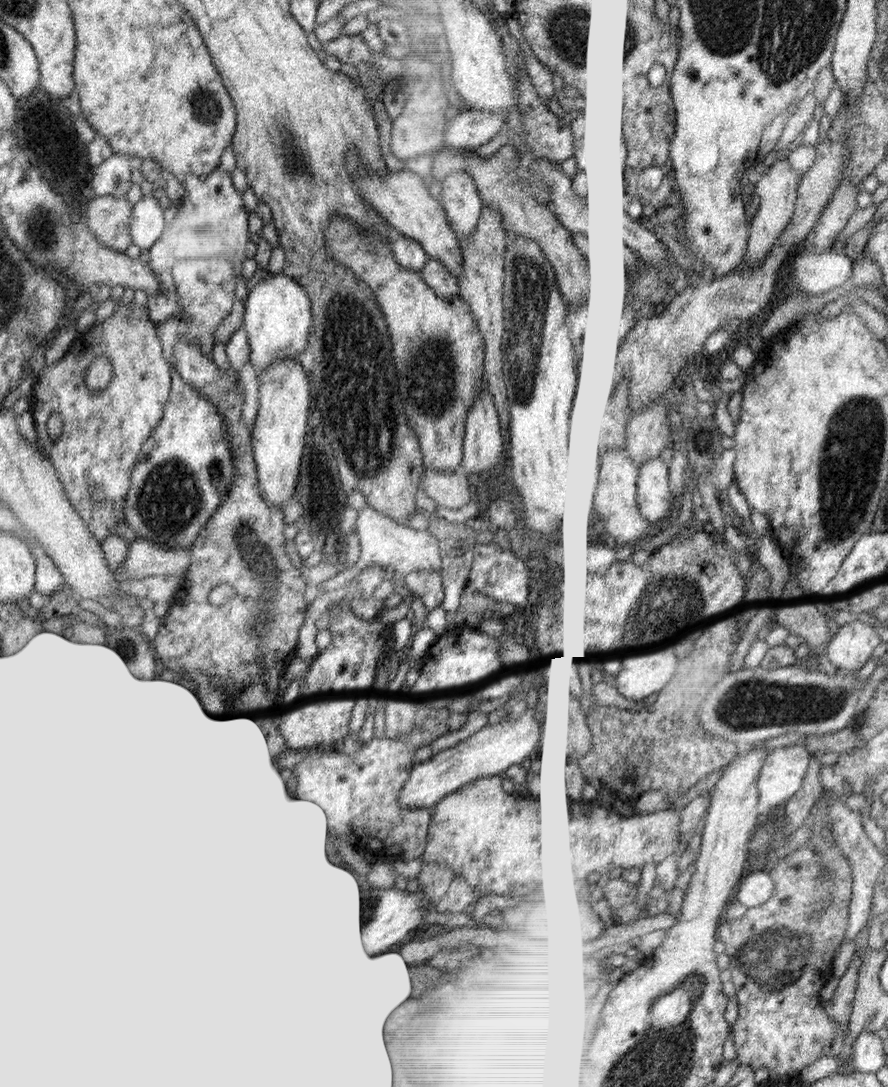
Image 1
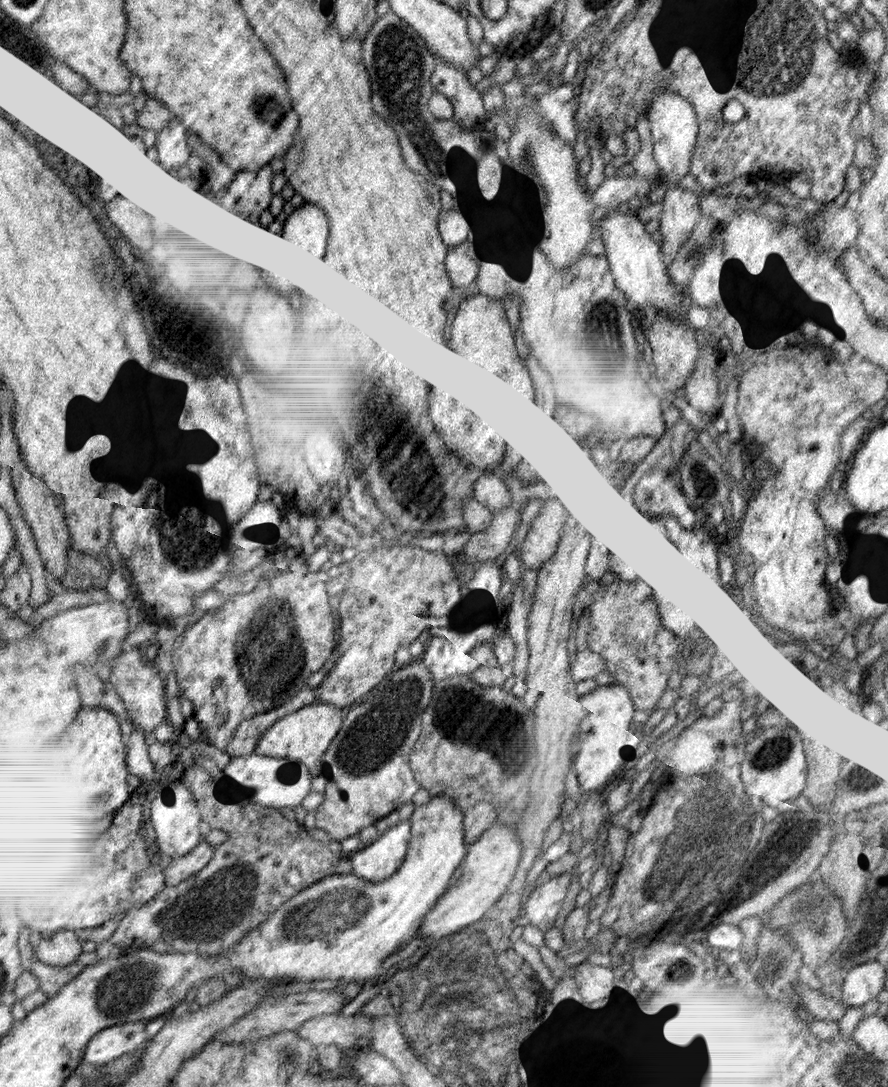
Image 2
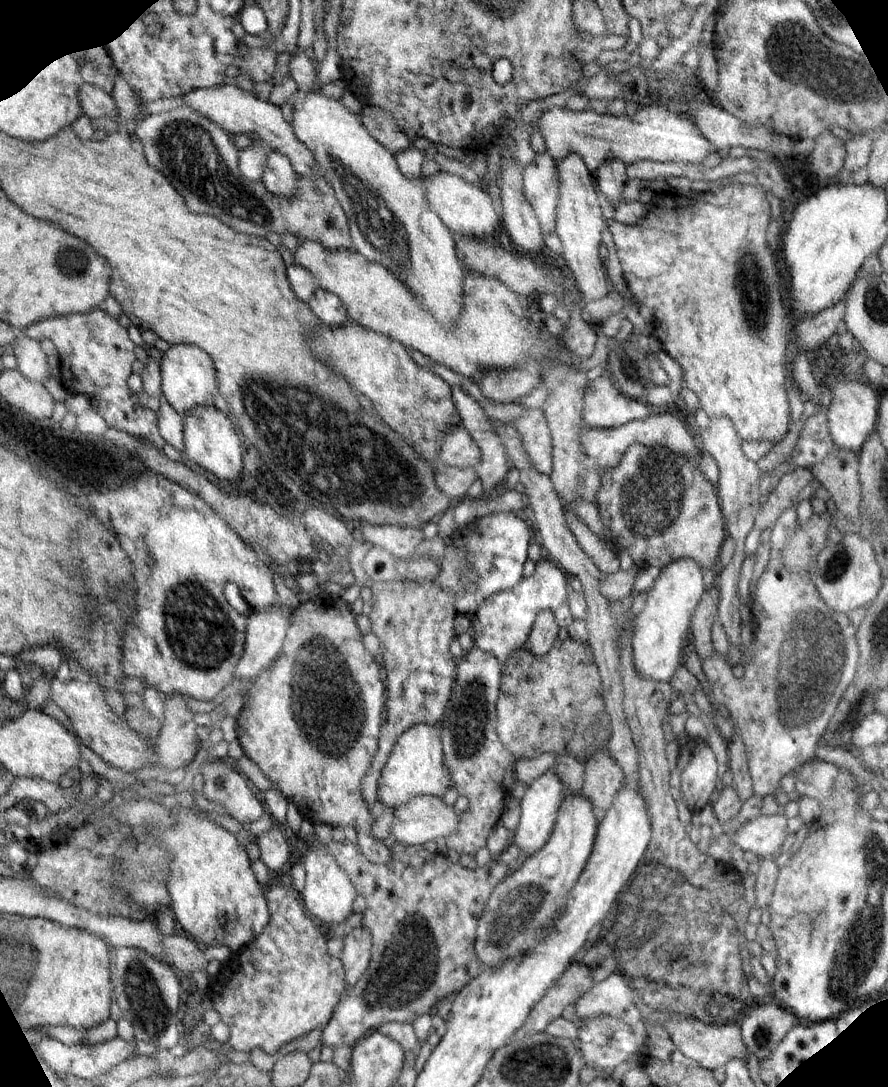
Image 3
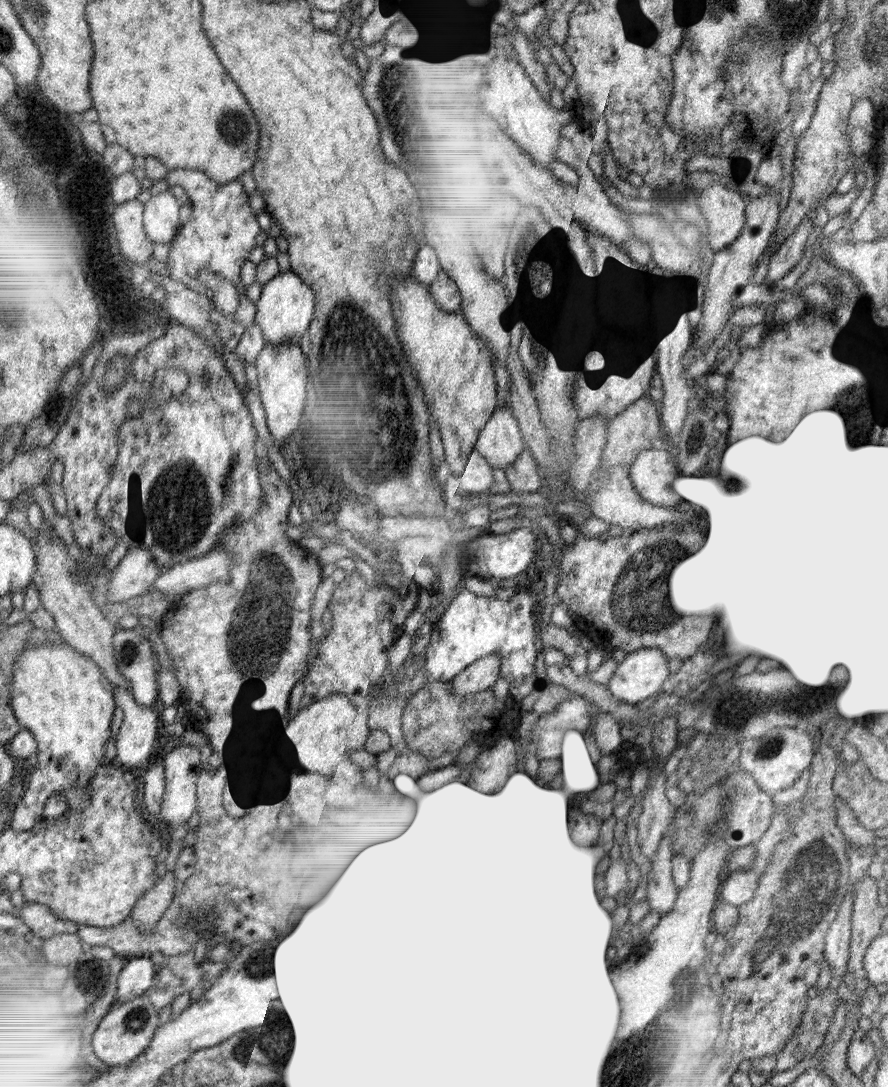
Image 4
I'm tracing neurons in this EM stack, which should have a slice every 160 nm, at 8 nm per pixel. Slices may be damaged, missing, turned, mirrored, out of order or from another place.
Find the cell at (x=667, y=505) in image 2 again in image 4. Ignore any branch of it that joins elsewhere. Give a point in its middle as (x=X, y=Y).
(x=655, y=475)

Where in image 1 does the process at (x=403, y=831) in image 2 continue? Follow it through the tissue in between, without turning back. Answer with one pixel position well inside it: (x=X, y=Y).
(x=492, y=750)

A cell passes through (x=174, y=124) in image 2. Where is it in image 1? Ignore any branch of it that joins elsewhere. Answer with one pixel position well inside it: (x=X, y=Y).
(x=148, y=222)

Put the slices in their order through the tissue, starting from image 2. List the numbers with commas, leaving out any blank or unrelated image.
2, 3, 4, 1

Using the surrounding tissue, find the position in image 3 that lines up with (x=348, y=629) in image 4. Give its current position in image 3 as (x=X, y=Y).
(x=398, y=650)

